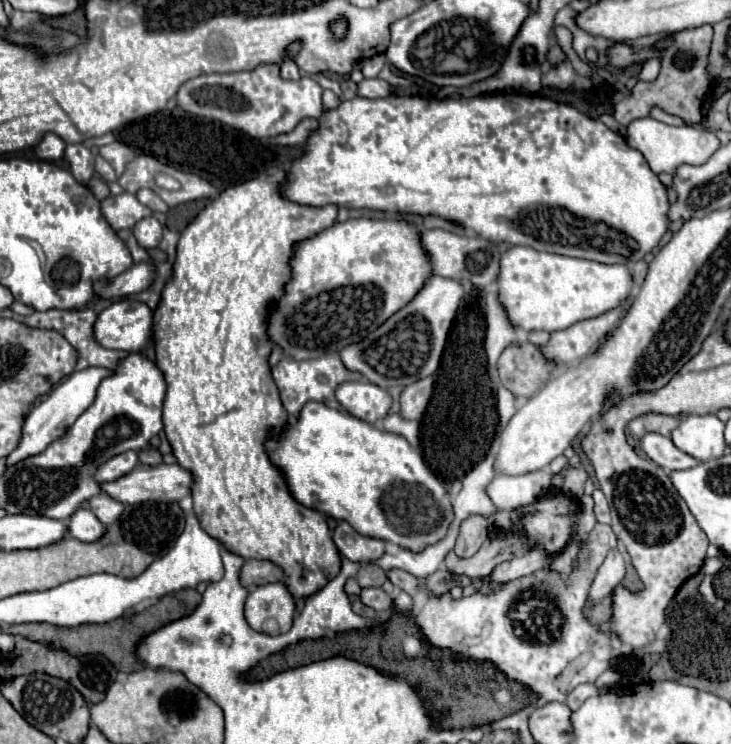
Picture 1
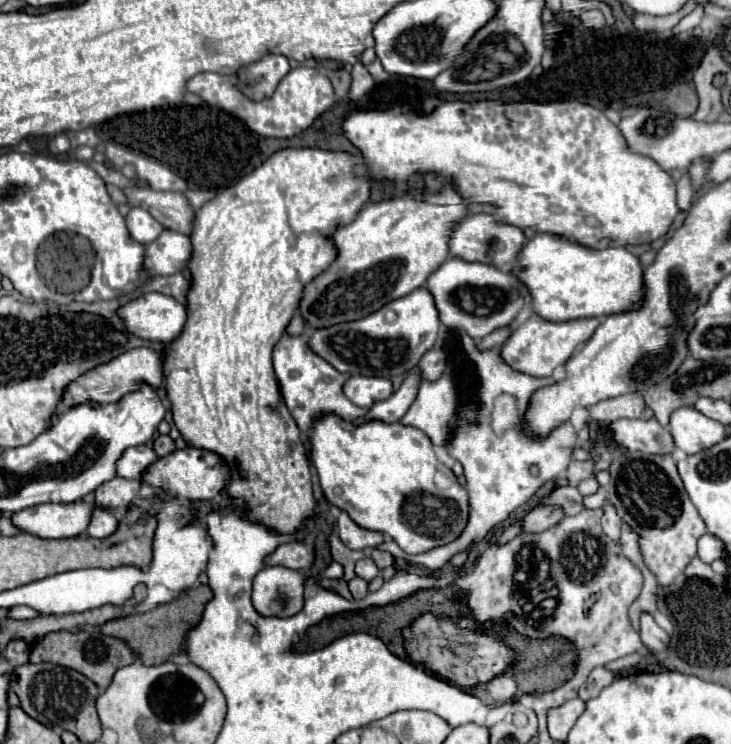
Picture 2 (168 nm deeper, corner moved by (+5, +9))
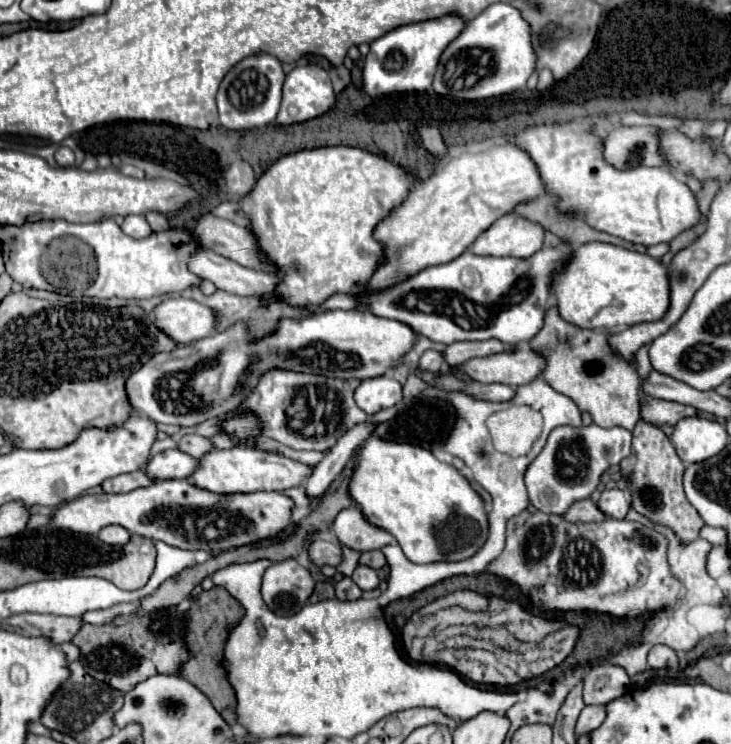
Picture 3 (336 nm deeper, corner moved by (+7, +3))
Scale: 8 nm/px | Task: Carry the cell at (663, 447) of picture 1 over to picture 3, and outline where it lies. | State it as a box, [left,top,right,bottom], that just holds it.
[525,425,631,515]

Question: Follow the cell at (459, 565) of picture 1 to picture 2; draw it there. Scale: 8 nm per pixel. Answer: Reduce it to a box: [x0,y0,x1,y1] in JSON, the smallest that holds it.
[521,507,563,533]

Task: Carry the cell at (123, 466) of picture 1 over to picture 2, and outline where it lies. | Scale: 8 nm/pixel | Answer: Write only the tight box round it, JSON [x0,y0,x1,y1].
[117,445,157,479]

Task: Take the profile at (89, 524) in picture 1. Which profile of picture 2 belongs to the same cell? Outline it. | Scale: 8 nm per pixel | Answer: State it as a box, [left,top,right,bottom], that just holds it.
[87,507,117,537]

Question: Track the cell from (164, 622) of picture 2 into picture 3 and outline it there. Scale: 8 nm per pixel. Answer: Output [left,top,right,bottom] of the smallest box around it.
[181,587,245,727]

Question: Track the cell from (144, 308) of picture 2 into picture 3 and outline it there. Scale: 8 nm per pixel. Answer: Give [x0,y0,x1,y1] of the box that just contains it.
[155,297,219,345]

